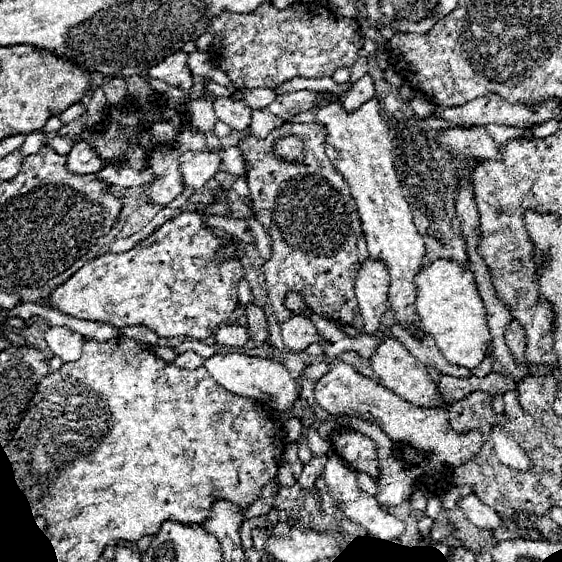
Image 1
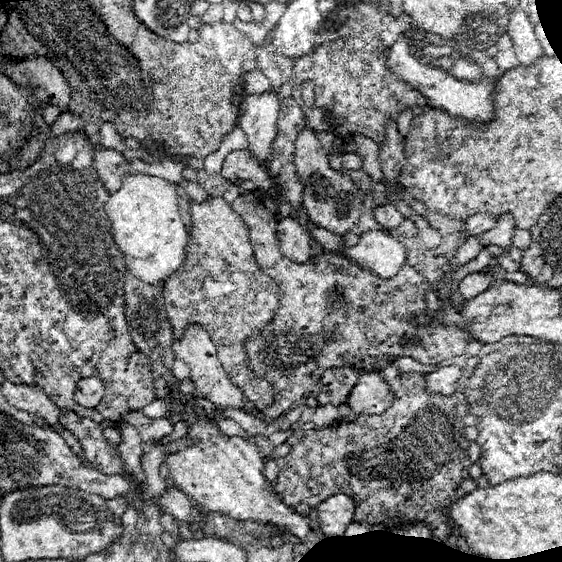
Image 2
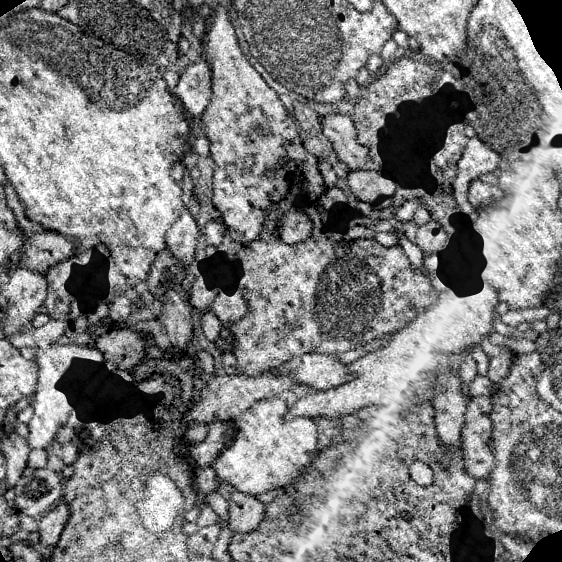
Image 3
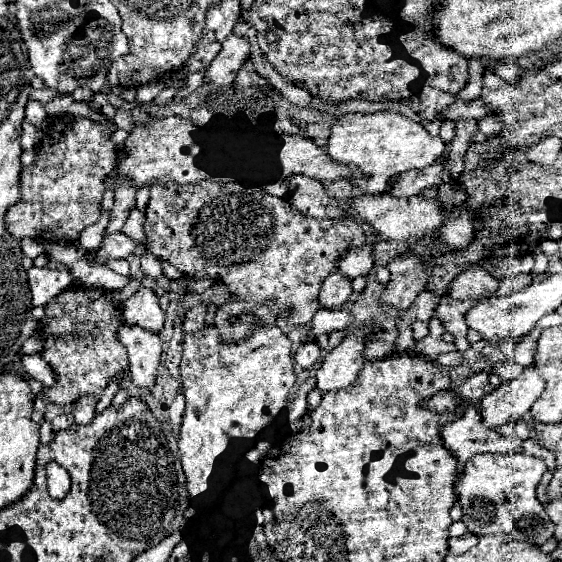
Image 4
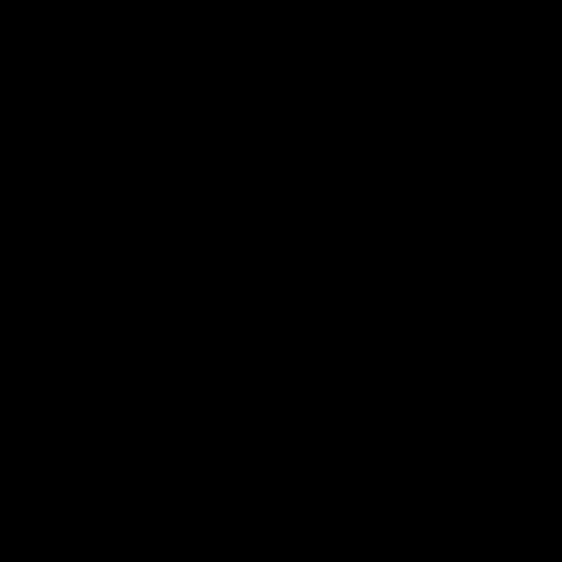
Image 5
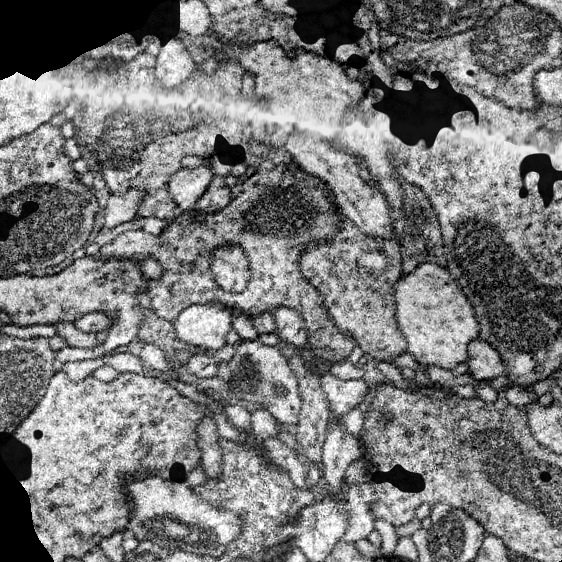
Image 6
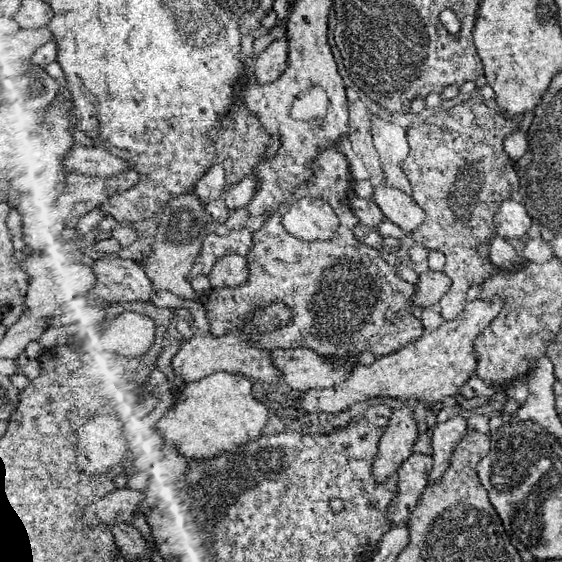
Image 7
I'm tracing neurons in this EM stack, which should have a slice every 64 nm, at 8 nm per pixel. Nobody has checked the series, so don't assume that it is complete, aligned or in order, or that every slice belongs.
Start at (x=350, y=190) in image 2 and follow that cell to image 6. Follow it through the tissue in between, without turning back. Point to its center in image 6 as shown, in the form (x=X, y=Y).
(x=260, y=375)

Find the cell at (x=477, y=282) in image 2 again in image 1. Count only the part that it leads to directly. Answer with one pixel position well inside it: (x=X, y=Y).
(x=62, y=342)

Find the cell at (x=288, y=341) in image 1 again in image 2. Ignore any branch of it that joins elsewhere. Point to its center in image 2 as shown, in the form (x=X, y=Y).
(x=293, y=241)

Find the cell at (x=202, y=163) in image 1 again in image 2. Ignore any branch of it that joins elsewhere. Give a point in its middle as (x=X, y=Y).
(x=370, y=394)

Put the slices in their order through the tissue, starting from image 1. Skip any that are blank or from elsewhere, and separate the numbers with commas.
1, 4, 3, 7, 6, 2

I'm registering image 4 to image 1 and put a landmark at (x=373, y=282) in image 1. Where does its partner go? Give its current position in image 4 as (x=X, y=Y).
(x=323, y=199)

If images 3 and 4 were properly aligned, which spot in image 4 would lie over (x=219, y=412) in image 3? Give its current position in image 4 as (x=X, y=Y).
(x=397, y=207)

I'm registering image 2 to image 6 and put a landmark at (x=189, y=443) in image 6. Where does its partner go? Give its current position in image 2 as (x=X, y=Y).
(x=410, y=143)

